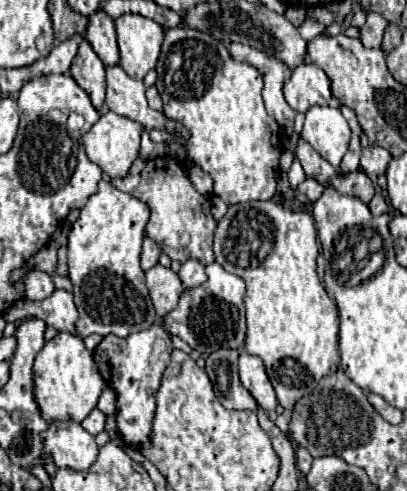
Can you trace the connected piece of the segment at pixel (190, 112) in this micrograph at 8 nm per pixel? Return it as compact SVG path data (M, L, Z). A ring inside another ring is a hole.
M176 27L166 31L162 53L156 65L156 89L164 101L164 115L182 121L188 131L188 157L214 179L214 193L228 205L254 199L272 199L280 175L280 155L284 151L284 133L274 117L268 115L262 101L262 75L250 63L232 59L230 51L208 33Z

